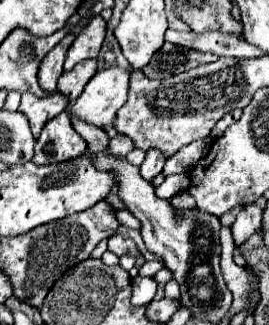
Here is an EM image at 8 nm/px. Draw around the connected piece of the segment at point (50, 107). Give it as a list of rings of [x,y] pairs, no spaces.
[[[57,91],[51,93],[49,97],[45,97],[45,99],[35,97],[33,93],[23,93],[19,111],[27,117],[27,121],[31,125],[31,133],[37,139],[43,125],[47,121],[51,121],[53,117],[57,117],[61,111],[65,111],[65,107],[67,107],[67,97],[63,97]]]

